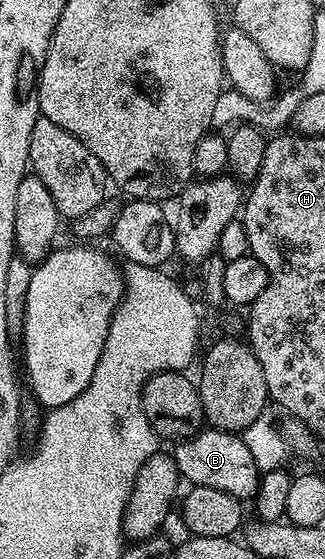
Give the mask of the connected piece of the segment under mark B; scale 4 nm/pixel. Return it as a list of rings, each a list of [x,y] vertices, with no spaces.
[[[202,429],[190,439],[180,440],[171,451],[180,478],[186,484],[211,489],[223,489],[242,501],[252,500],[257,494],[259,472],[244,438],[232,431]]]

